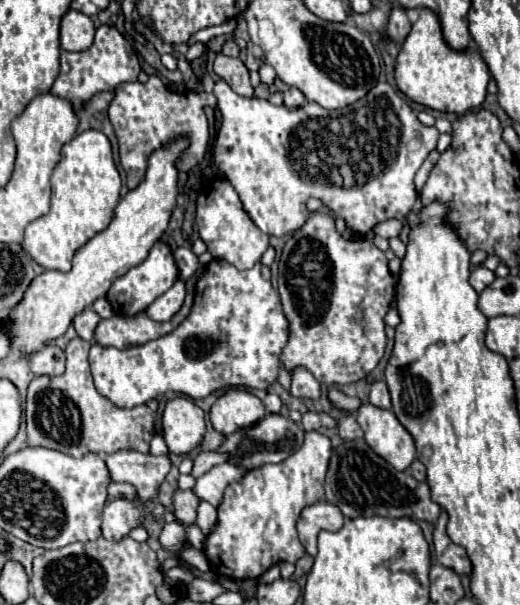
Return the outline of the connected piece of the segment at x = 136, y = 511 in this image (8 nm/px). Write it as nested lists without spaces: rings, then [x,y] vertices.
[[[135,501],[135,505],[131,503],[109,503],[103,509],[103,525],[101,525],[101,533],[105,539],[123,539],[135,525],[139,525],[145,517],[145,507],[141,505],[141,501]]]

